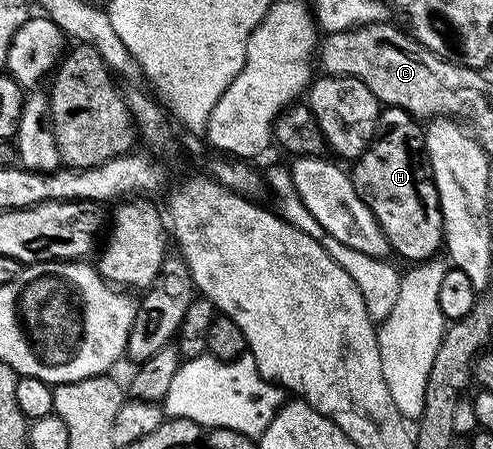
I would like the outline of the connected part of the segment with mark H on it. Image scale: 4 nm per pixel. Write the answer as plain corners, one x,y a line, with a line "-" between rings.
384,107
379,113
382,131
354,161
349,172
361,202
373,210
385,238
391,243
391,252
404,256
407,262
432,259
438,253
435,251
443,248
441,202
427,162
425,132
419,124
405,110

